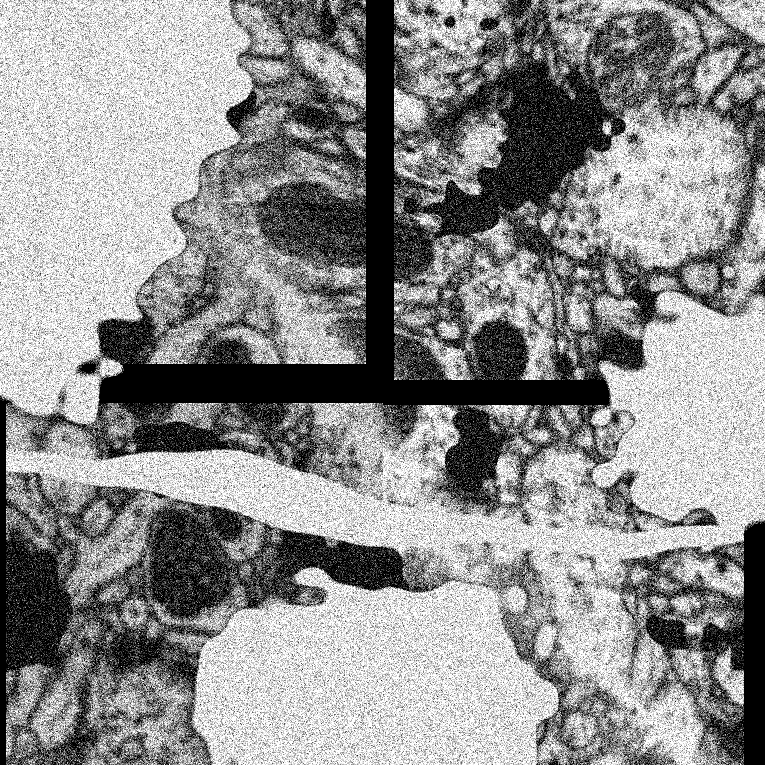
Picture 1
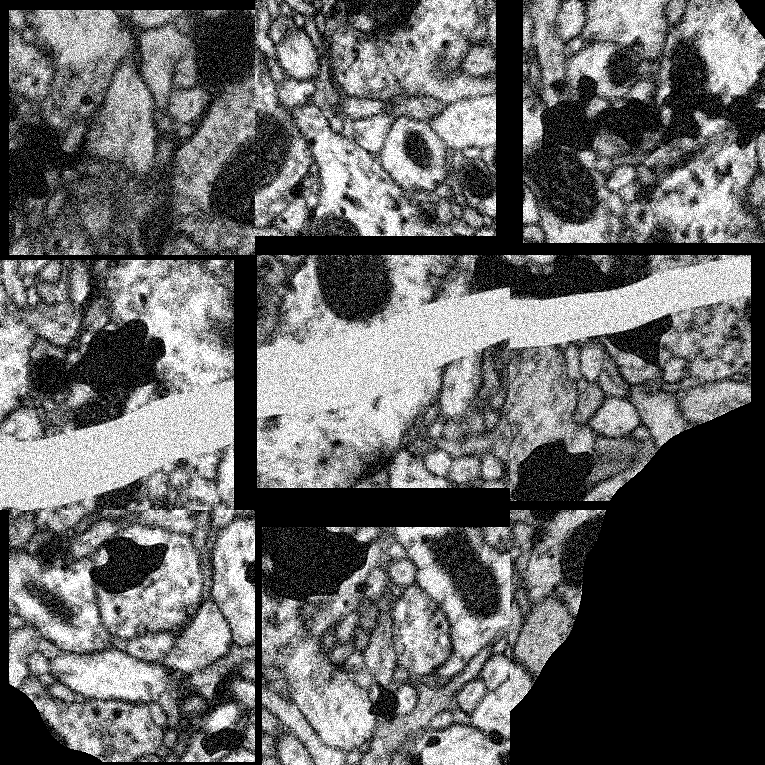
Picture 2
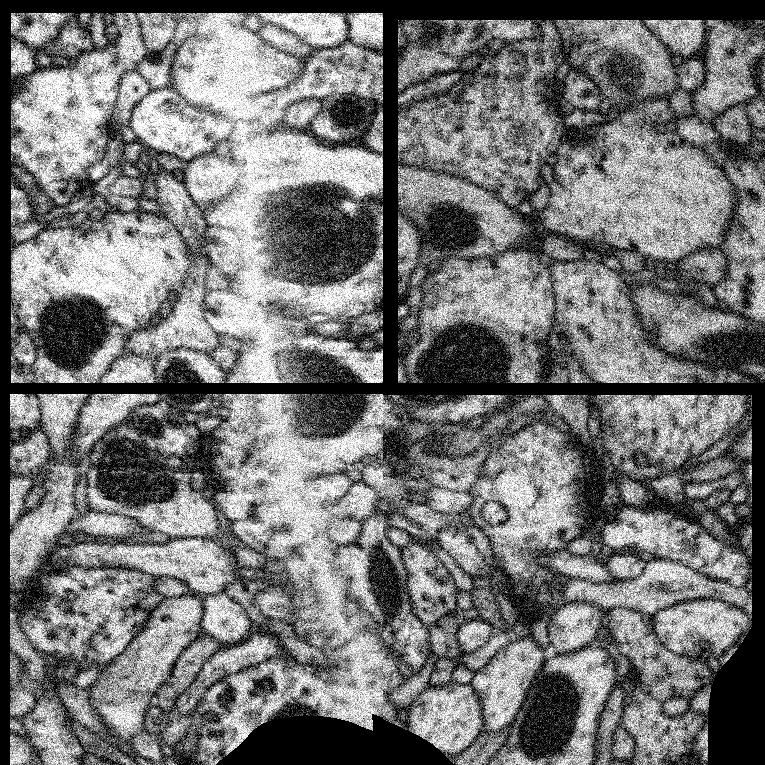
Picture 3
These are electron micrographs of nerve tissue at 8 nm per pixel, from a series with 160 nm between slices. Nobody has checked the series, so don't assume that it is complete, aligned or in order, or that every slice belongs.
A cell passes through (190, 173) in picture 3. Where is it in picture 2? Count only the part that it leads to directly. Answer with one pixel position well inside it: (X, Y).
(298, 57)

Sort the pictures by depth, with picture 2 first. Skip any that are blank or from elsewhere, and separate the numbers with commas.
2, 1, 3

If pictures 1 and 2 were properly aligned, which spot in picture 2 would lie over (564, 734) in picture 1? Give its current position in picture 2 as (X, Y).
(411, 685)

